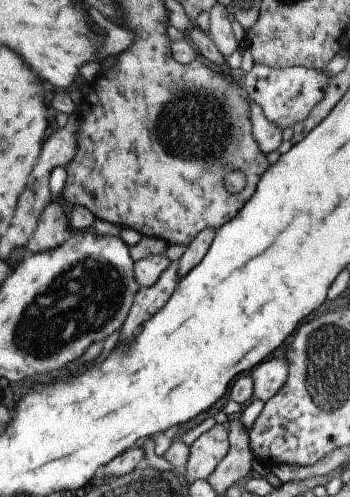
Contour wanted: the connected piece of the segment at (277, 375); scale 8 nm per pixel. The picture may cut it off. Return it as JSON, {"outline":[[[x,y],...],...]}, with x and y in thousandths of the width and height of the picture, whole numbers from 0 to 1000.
{"outline":[[[771,720],[743,728],[731,740],[720,740],[714,757],[726,769],[720,805],[771,805],[794,793],[794,785],[817,773],[823,761],[823,728],[811,720]]]}

